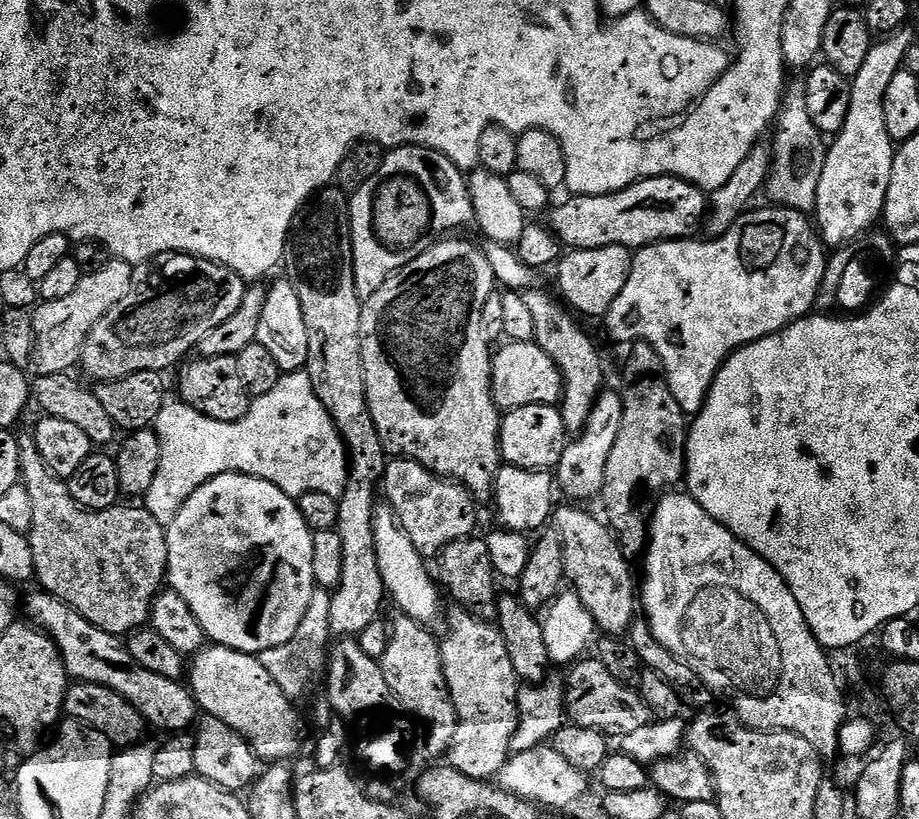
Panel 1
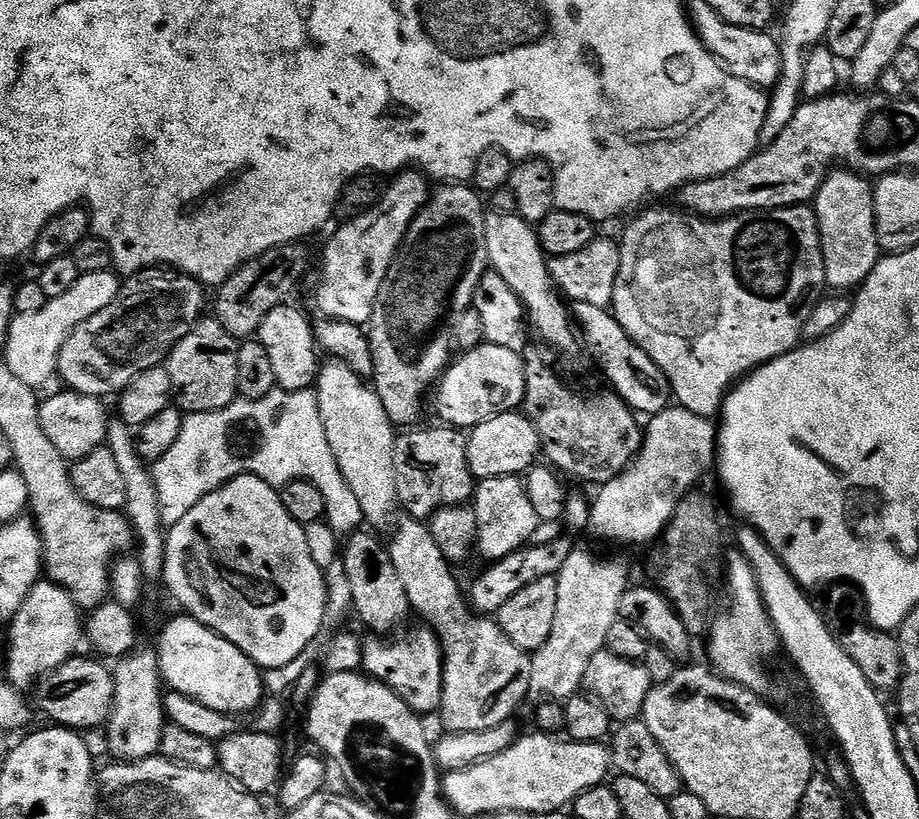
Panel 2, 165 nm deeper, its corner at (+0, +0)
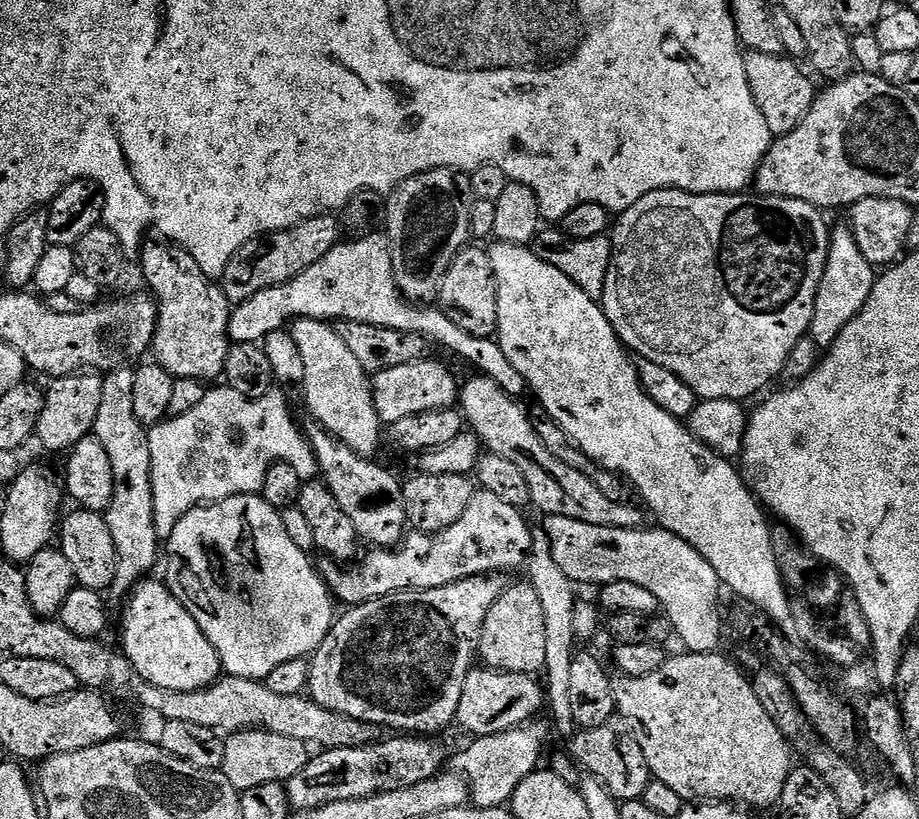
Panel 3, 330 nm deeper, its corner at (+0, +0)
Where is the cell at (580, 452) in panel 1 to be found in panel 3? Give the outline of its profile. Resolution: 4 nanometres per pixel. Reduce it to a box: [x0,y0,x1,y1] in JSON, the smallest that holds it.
[306,572,510,734]

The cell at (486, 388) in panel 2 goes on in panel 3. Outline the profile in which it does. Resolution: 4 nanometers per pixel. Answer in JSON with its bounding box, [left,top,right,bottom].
[371,358,458,426]

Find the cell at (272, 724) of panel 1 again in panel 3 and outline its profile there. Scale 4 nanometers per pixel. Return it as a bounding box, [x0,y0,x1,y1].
[123,578,222,692]

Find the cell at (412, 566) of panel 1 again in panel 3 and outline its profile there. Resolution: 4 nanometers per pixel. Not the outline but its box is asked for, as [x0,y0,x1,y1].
[290,320,382,457]

